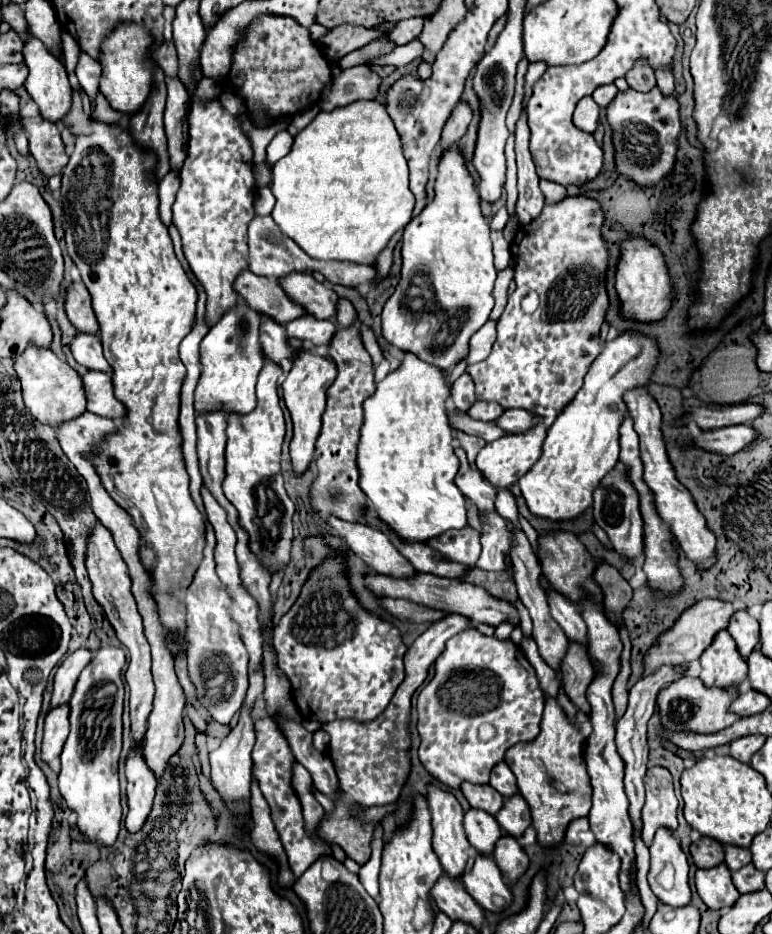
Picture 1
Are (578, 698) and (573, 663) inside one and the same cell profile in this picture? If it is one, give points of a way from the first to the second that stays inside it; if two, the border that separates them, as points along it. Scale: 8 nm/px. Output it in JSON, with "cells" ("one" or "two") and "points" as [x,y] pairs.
{"cells":"one","points":[[577,681]]}

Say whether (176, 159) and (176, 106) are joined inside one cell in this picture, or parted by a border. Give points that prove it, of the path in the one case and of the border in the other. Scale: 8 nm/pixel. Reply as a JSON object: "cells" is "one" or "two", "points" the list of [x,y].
{"cells":"one","points":[[173,133]]}

